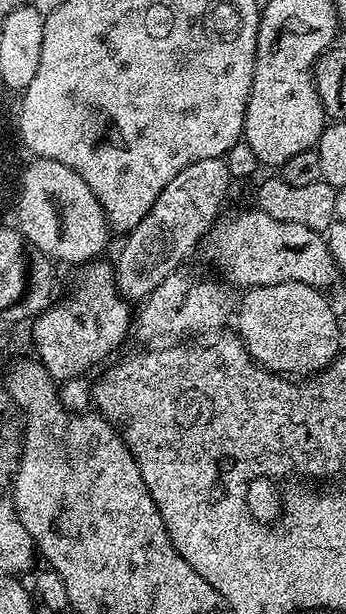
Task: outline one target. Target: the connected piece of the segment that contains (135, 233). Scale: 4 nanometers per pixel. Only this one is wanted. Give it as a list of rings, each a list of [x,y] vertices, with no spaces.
[[[214,157],[213,159],[201,159],[182,168],[169,181],[168,186],[157,197],[153,207],[141,219],[137,227],[126,234],[124,245],[119,253],[117,263],[115,262],[115,281],[118,284],[119,293],[124,300],[131,303],[139,303],[165,281],[169,275],[176,272],[186,261],[184,261],[196,247],[199,240],[210,232],[220,216],[220,209],[227,197],[227,191],[233,184],[231,172],[228,169],[226,158]]]

